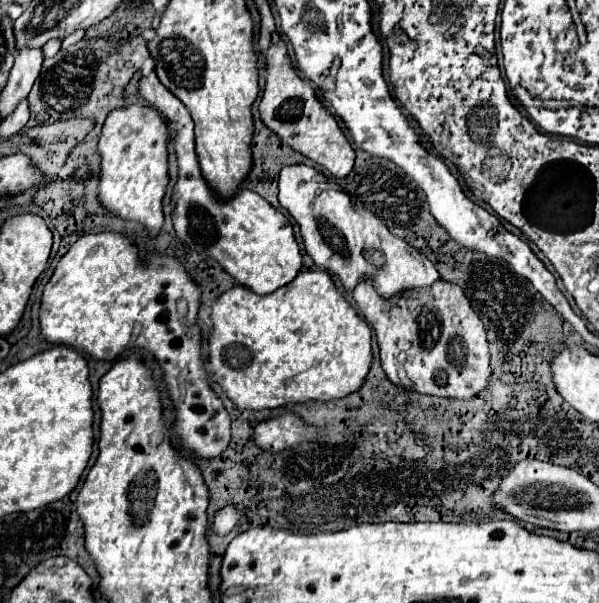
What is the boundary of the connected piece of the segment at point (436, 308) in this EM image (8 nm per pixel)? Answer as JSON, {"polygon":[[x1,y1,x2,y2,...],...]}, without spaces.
{"polygon":[[361,281,353,289,353,299,365,321,375,331,377,345,381,349,381,367,393,385,423,395,449,399,471,399,479,391,487,389,493,373,487,333,459,285,437,281,433,287,429,287,429,291,405,291,405,295,397,295,397,299,381,299,369,281]]}

